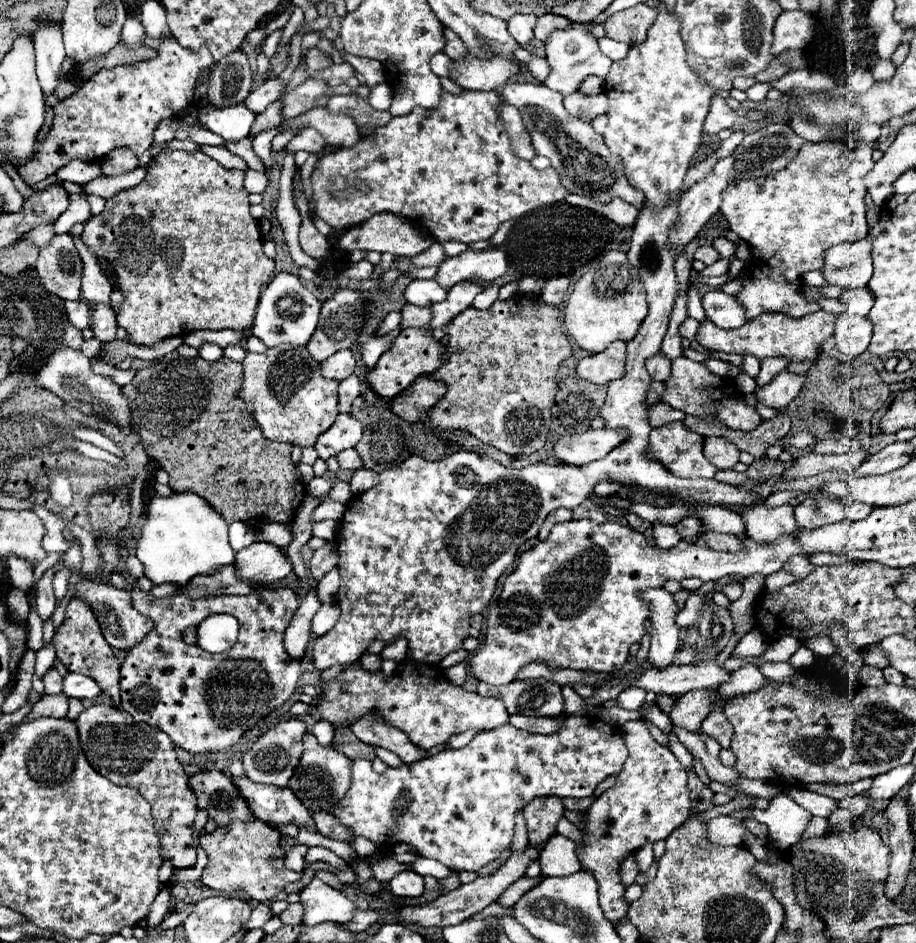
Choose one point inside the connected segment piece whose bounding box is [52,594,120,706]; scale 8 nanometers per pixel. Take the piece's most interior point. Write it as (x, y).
(81, 647)

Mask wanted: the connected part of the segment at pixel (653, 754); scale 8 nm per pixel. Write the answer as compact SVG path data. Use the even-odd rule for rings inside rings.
M642 720L626 722L622 726L622 736L628 748L628 760L618 774L616 784L588 808L584 822L586 844L576 848L582 868L592 872L600 884L600 906L612 924L618 924L628 914L630 906L624 900L626 888L618 876L622 856L642 848L646 842L666 840L672 830L682 826L690 816L686 770L674 758L670 748L660 746Z

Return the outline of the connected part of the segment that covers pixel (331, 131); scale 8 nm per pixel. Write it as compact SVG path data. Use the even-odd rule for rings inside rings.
M314 108L312 112L306 112L304 116L284 120L284 130L288 128L300 128L300 126L312 126L324 134L326 142L332 146L356 146L360 136L358 136L358 126L352 118L346 114L332 114L326 108Z

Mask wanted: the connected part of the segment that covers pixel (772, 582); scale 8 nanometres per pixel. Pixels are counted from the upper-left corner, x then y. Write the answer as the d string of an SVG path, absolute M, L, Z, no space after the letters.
M778 570L778 572L770 574L770 576L766 576L766 588L768 590L776 590L776 588L788 586L792 582L796 582L796 578L794 576L788 576L784 570Z

